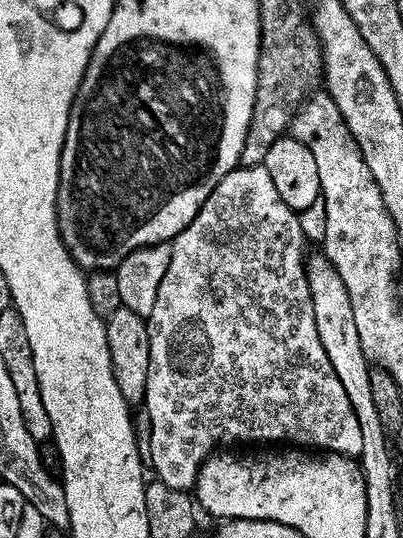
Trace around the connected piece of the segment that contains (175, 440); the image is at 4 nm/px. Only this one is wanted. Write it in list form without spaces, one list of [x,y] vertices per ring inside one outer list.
[[[239,166],[233,168],[215,186],[212,194],[208,194],[196,218],[192,218],[192,222],[188,222],[188,226],[184,226],[184,230],[180,230],[180,234],[169,241],[172,246],[172,262],[168,262],[168,274],[164,274],[160,290],[156,290],[156,306],[152,306],[152,314],[148,318],[150,365],[144,409],[146,408],[146,416],[150,419],[149,467],[151,464],[156,479],[164,486],[172,486],[172,490],[184,492],[193,489],[198,483],[198,471],[203,462],[223,446],[234,446],[230,444],[254,444],[257,440],[291,440],[294,444],[306,444],[302,446],[310,450],[321,450],[323,453],[338,452],[351,458],[357,458],[360,454],[360,422],[356,422],[352,402],[348,402],[348,394],[344,394],[344,386],[340,386],[340,378],[336,378],[336,370],[332,370],[332,362],[328,362],[328,354],[324,354],[320,334],[316,334],[312,294],[308,290],[306,262],[304,251],[302,252],[302,224],[298,220],[301,220],[299,213],[292,211],[284,198],[280,198],[280,193],[264,166]]]

